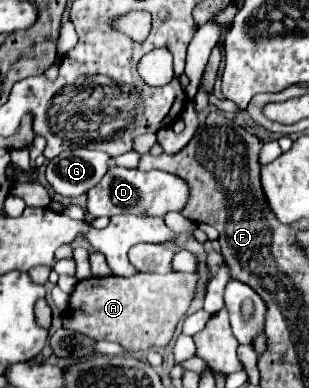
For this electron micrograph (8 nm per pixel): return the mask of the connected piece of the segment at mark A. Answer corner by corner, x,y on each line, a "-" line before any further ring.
135,273
133,277
117,277
117,275
107,275
107,277
89,277
85,281
79,281
69,295
67,303
67,315
63,317
63,325
79,331
87,337
93,339
105,339
123,345
127,351
145,351
149,347
165,347
175,331
177,321
185,315
191,299
193,299
193,289
195,289
197,277
193,273

